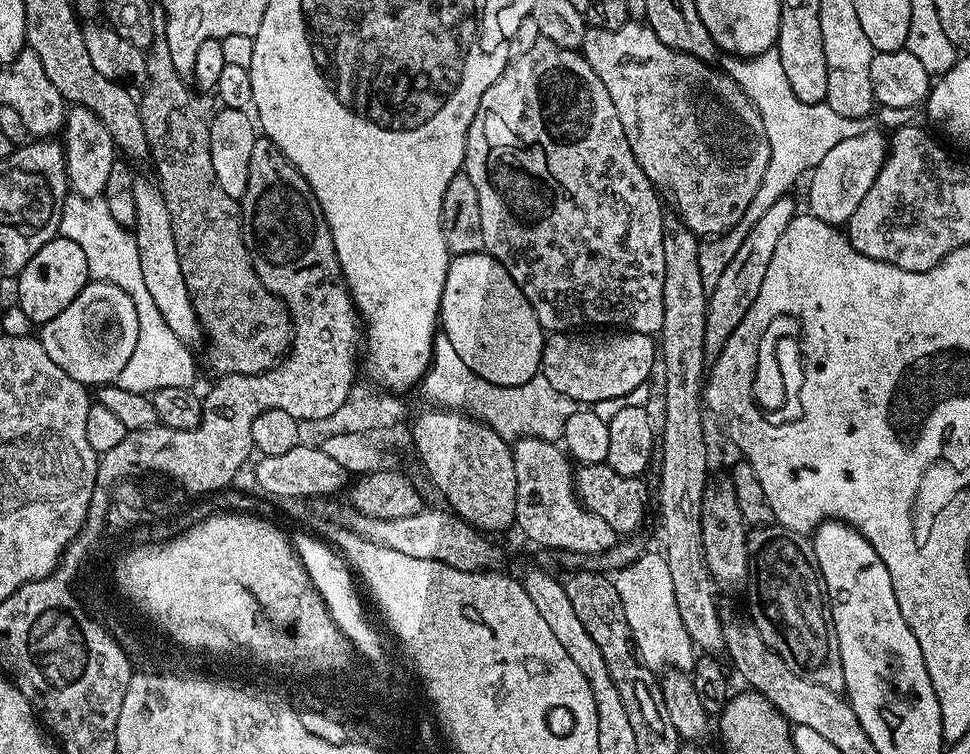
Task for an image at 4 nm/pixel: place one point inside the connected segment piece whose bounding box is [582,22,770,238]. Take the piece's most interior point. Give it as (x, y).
(701, 142)

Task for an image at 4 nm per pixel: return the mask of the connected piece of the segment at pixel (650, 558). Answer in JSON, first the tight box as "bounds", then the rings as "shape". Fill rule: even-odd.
{"bounds":[614,551,698,670],"shape":[[[645,551],[639,560],[634,561],[633,564],[628,564],[625,568],[621,568],[615,573],[614,583],[616,589],[618,590],[618,594],[622,598],[622,610],[626,610],[626,622],[630,622],[630,630],[632,631],[632,637],[636,640],[636,647],[639,651],[640,659],[653,670],[661,670],[660,668],[668,668],[664,670],[691,669],[698,659],[698,652],[692,643],[690,634],[686,634],[686,626],[682,626],[682,617],[678,615],[678,602],[674,602],[674,585],[672,583],[672,579],[670,579],[670,566],[666,566],[666,558],[664,555],[662,555],[659,551]]]}

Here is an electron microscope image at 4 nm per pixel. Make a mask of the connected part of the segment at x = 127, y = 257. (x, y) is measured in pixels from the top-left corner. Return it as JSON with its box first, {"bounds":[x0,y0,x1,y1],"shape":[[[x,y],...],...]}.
{"bounds":[59,194,196,394],"shape":[[[69,194],[64,198],[59,235],[82,246],[82,254],[86,254],[88,274],[93,281],[104,280],[107,284],[126,290],[134,302],[134,310],[138,312],[138,342],[134,346],[134,354],[130,354],[130,362],[122,366],[119,388],[145,394],[153,394],[163,387],[191,389],[196,380],[193,349],[182,343],[174,330],[170,330],[170,326],[166,326],[166,318],[162,318],[158,305],[150,298],[150,290],[146,290],[146,281],[142,278],[142,266],[138,263],[135,235],[114,220],[102,198],[79,194]]]}

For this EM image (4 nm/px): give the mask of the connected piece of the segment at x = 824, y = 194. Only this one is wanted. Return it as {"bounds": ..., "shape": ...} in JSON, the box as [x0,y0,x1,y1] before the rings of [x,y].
{"bounds":[807,130,889,225],"shape":[[[869,130],[838,142],[810,173],[807,211],[827,224],[847,225],[854,210],[858,210],[858,202],[866,198],[866,190],[874,186],[874,178],[878,178],[889,151],[889,137],[880,130]]]}

